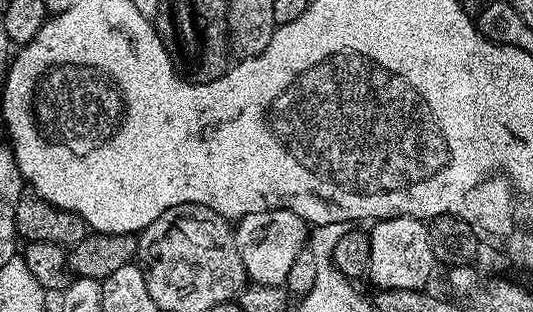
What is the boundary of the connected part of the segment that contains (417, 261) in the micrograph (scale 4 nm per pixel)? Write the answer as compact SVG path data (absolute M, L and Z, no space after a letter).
M395 216L389 220L378 220L371 225L369 236L369 270L367 279L372 279L377 289L410 290L418 292L427 289L432 271L438 268L434 250L430 250L428 225L423 220L409 216Z

